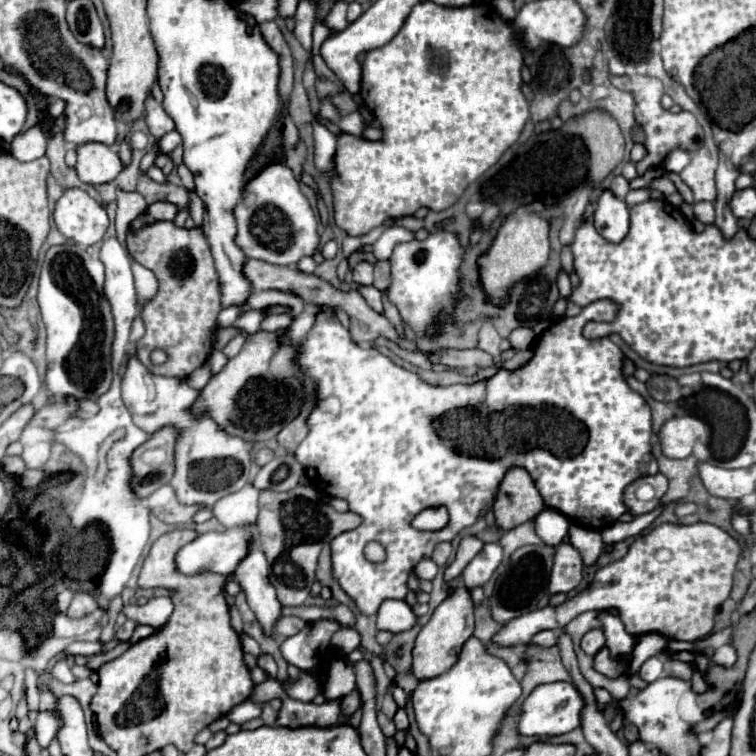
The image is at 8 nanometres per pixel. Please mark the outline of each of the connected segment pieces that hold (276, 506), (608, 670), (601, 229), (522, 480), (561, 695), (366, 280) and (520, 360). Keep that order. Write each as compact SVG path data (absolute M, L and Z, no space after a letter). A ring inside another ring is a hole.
M298 485L292 491L260 493L260 515L256 523L256 541L270 563L270 583L276 587L282 607L300 607L306 603L310 587L314 583L314 571L318 555L326 543L336 535L350 531L362 523L362 517L346 511L338 513L330 505L322 503L318 491L312 485Z
M602 647L602 649L594 655L594 669L600 671L600 673L604 673L604 675L608 675L608 677L620 675L620 673L626 669L626 665L628 665L626 661L620 661L620 659L610 657L610 653L608 653L606 647Z
M604 189L598 197L596 211L594 211L594 225L598 233L612 243L622 241L630 229L628 211L630 209L622 199L618 199L610 189Z
M518 467L508 471L494 501L496 527L500 531L510 531L526 521L532 521L542 509L544 501L526 469Z
M548 683L536 687L532 695L524 701L522 713L518 719L518 733L530 737L554 737L564 735L576 727L580 727L580 711L584 709L584 699L580 699L580 691L572 687L572 683Z
M360 261L354 267L354 281L360 285L372 285L374 281L374 267L368 261Z
M532 349L518 351L510 361L502 361L502 367L504 367L504 369L518 369L518 367L520 367L520 365L524 365L530 357L532 357Z

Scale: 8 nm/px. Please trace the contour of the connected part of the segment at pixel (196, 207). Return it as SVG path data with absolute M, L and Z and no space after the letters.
M190 191L190 193L188 193L188 197L190 197L190 217L194 219L194 223L196 223L198 227L202 227L202 213L204 213L204 205L202 205L200 197L198 197L194 191Z

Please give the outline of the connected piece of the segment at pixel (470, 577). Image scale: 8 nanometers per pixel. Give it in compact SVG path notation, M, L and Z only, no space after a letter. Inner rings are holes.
M488 543L484 545L484 549L466 565L464 573L462 573L462 579L464 579L464 585L468 589L474 589L474 587L484 587L490 579L490 575L494 573L494 569L500 565L502 561L502 549L498 543Z

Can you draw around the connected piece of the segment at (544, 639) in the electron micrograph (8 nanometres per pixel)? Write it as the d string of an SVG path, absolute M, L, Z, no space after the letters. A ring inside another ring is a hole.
M540 631L532 637L532 643L534 645L544 645L544 647L550 647L556 643L556 633L554 631Z

